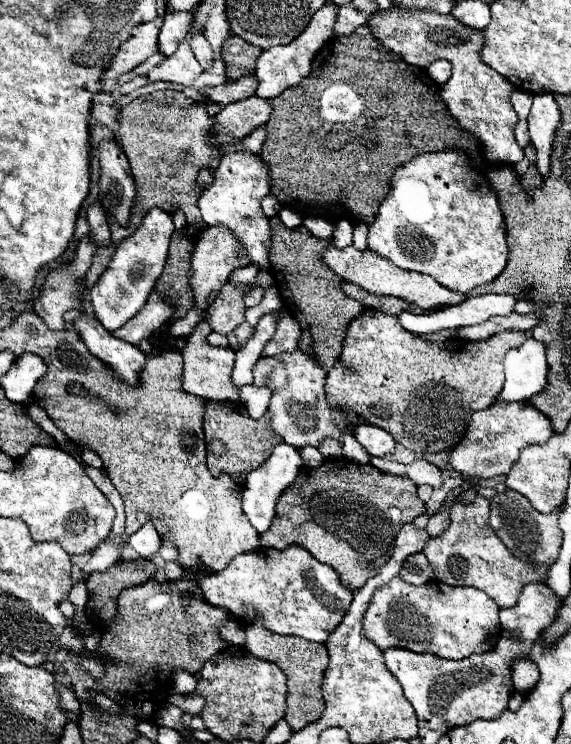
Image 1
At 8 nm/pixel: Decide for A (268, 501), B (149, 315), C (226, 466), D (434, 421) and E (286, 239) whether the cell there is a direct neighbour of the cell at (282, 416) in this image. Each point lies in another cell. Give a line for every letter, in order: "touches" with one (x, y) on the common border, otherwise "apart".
A: touches (291, 445)
B: apart
C: touches (273, 428)
D: touches (340, 407)
E: touches (320, 365)

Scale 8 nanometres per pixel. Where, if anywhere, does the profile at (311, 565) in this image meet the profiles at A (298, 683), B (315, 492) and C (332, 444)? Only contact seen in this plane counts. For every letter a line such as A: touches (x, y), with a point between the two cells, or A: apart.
A: touches (283, 634)
B: touches (315, 559)
C: apart

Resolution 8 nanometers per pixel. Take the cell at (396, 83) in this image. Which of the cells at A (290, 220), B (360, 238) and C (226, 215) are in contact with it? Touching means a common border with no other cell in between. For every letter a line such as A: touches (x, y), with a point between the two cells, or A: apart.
A: touches (293, 211)
B: touches (363, 221)
C: touches (267, 171)

